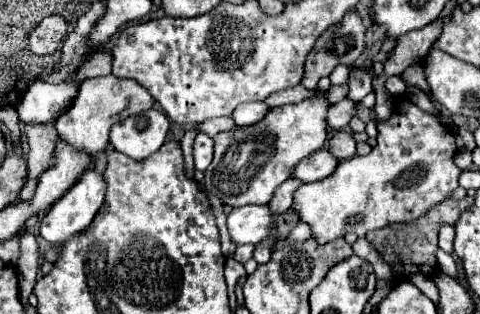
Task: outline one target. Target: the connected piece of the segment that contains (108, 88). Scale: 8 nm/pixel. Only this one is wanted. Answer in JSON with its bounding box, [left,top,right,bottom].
[56,75,156,157]

